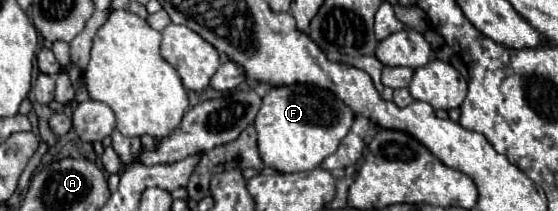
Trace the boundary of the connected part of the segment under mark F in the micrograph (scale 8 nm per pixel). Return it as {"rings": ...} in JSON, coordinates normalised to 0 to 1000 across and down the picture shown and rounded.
{"rings":[[[518,403],[518,412],[493,412],[471,460],[471,498],[453,592],[461,611],[461,687],[471,773],[500,820],[532,820],[532,810],[557,810],[572,791],[579,754],[604,706],[611,659],[625,630],[633,592],[633,536],[593,431],[561,403]]]}

